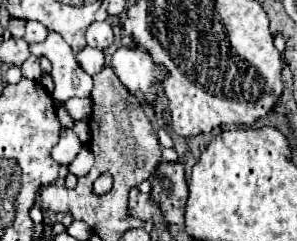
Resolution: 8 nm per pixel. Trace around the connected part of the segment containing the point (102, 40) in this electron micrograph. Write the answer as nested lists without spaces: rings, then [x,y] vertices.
[[[107,21],[91,23],[87,29],[87,45],[95,49],[107,49],[113,43],[113,29]]]

